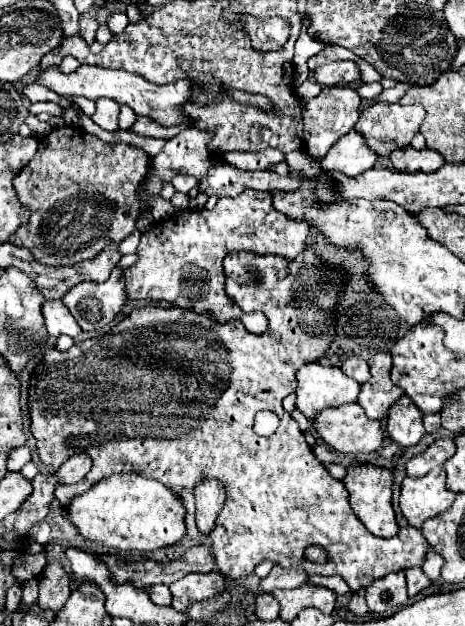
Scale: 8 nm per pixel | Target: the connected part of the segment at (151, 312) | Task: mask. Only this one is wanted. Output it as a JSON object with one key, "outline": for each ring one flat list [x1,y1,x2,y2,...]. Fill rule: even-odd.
{"outline":[[305,250,303,254,299,254,293,262,281,258,281,256,259,256,259,254,253,254,253,252,233,252,231,256,225,258,225,274,227,274,227,282,225,282,225,290,227,294,231,294,231,298,241,306,243,312,255,312,255,310,261,310,267,320,269,320,269,328,267,332,263,334,253,334,249,332,241,320,231,320,231,322,225,322,225,324,219,324,215,322,209,314,195,314,193,310,181,310,181,308,155,308,155,306,145,306,145,308,135,308,127,318,123,318,111,332,107,334,101,334,97,338,89,338,85,342,79,342,79,344,73,344,67,352,61,352,57,348,49,348,43,356,43,360,37,364,37,368,33,370,31,374,31,384,29,384,29,400,27,400,27,408,29,408,29,418,31,418,31,434,37,442,37,452,39,452,39,458,43,462,43,466,47,468,47,472,57,472,57,468,69,458,69,456,75,456,77,452,85,452,91,456,93,460,93,468,91,472,85,476,85,480,75,485,60,485,55,490,55,496,59,500,61,506,67,506,69,500,81,492,85,492,89,486,93,486,97,480,109,476,109,474,115,474,115,472,135,472,135,474,141,474,145,478,155,478,159,480,161,484,165,484,169,490,173,490,177,496,181,496,183,490,193,490,199,482,203,482,205,478,217,478,225,484,225,490,227,490,227,504,225,508,221,510,221,516,217,518,217,524,211,532,211,548,213,548,213,554,215,554,215,562,217,562,217,570,227,576,227,578,243,578,247,574,253,572,253,568,263,562,263,560,271,560,279,566,285,566,285,568,291,568,291,566,301,566,307,574,321,574,321,576,341,576,351,592,359,592,363,588,367,588,369,584,373,584,375,580,387,576,389,572,403,572,407,568,415,568,419,566,427,552,431,550,431,544,425,540,421,528,415,528,415,526,405,526,405,528,399,528,397,536,393,538,379,538,379,536,373,536,359,520,357,516,353,514,351,506,349,506,349,492,347,488,343,486,341,480,335,480,327,468,315,460,309,444,305,442,305,436,303,432,299,430,297,422,283,410,283,398,291,392,295,392,295,372,299,366,303,364,309,364,309,362,315,362,323,356,323,352,329,348,329,344,333,342,333,336,335,336,335,322,331,320,331,316,327,312,331,312,339,300,337,292,339,292,339,286,341,280,337,280,337,272,325,272,323,268,323,262,311,252,311,250],[253,264,263,264,263,280,261,284,253,284,255,280,255,274,251,272,251,266],[259,410,275,410,277,416,279,416,279,428,273,436,269,438,263,438,259,434,253,432,253,418],[307,544,321,544,325,546,325,550,329,552,329,562,325,566,317,566,317,564,311,564,303,558,303,550]]}

